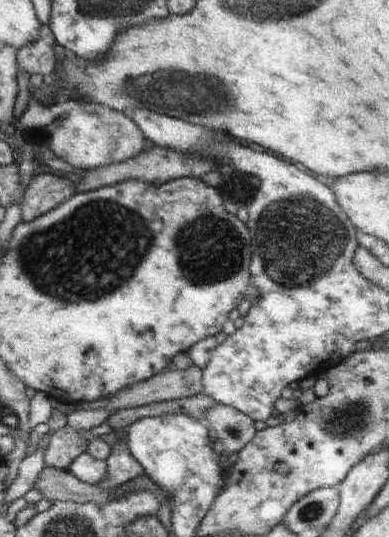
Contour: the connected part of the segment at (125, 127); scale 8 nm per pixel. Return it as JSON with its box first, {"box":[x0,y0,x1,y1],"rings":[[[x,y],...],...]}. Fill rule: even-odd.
{"box":[20,96,147,170],"rings":[[[32,96],[20,121],[24,129],[35,127],[44,132],[48,148],[77,169],[94,170],[125,162],[135,158],[147,144],[145,135],[131,117],[96,102],[82,102],[74,98],[60,99],[56,104],[43,106]]]}

